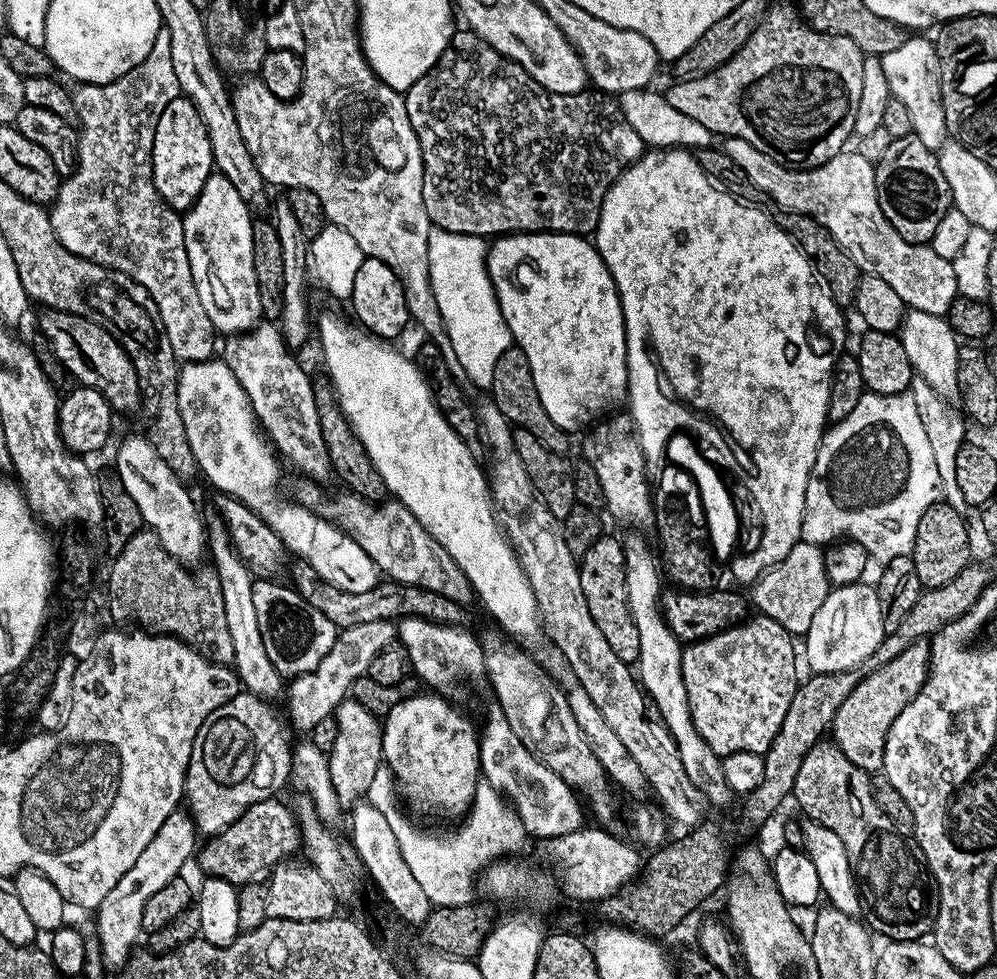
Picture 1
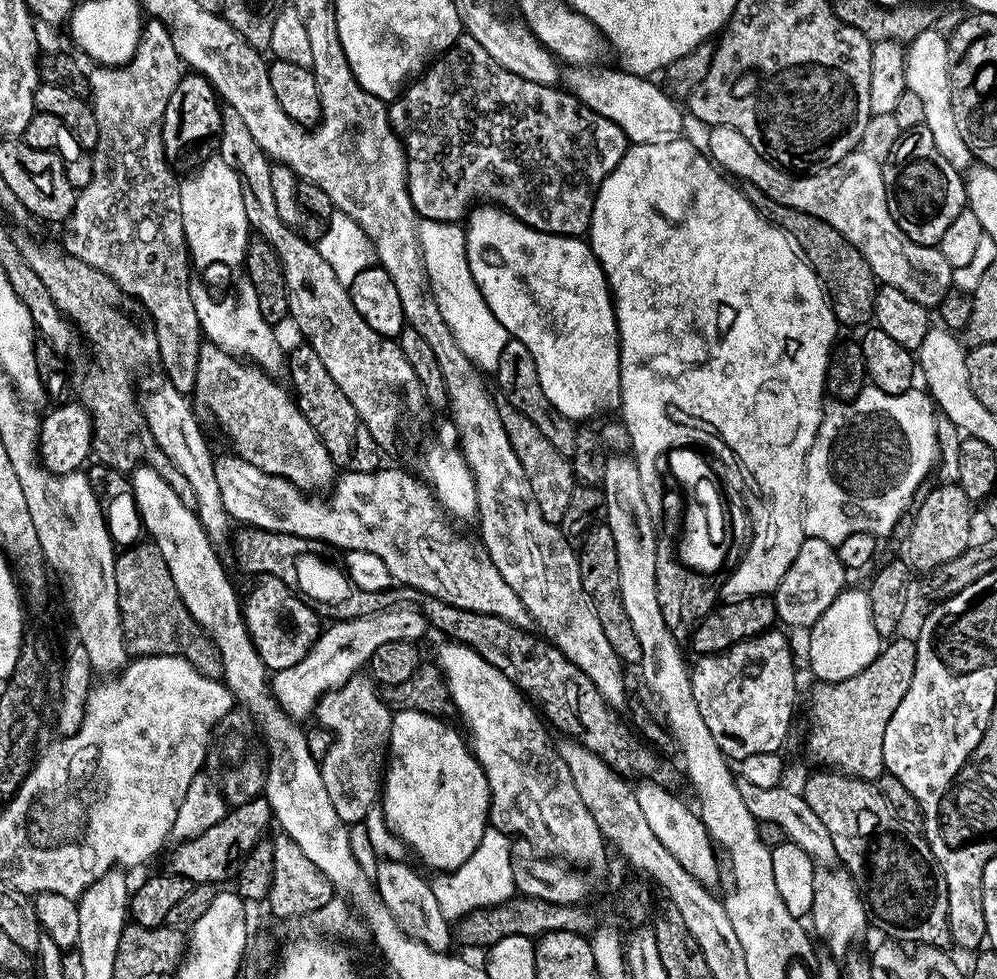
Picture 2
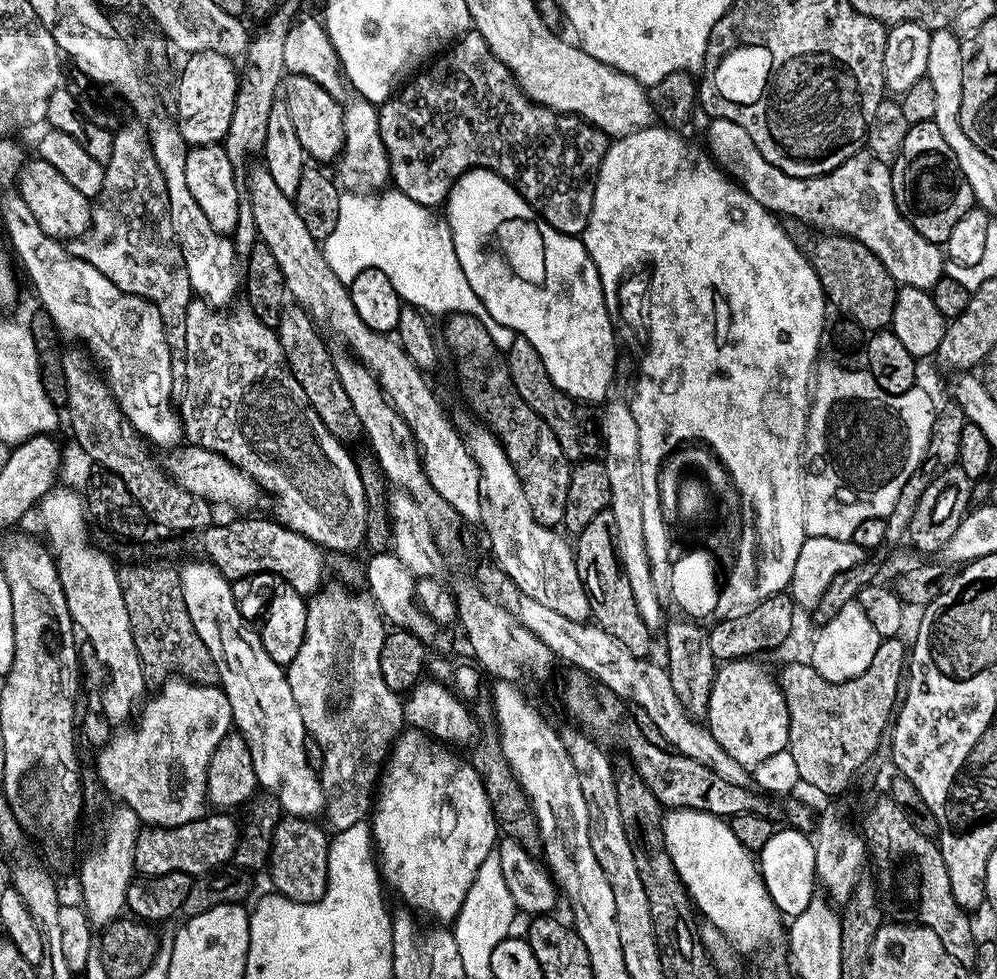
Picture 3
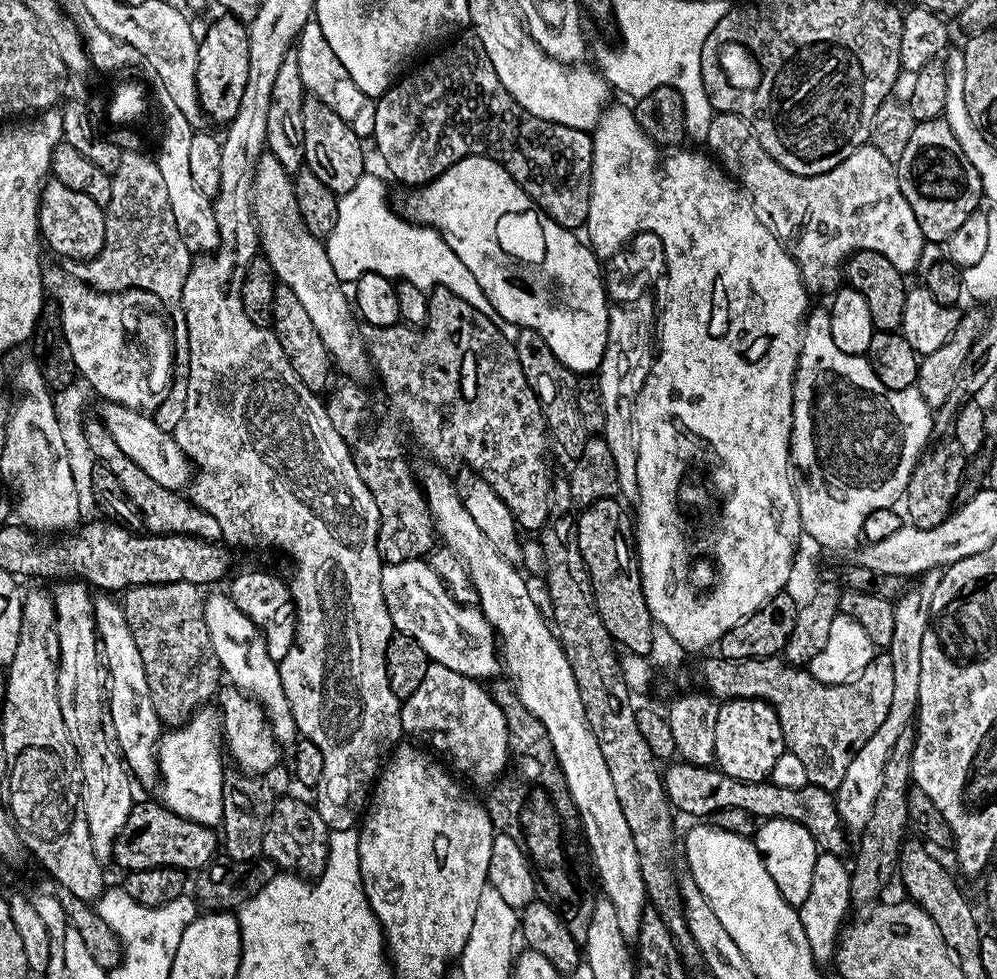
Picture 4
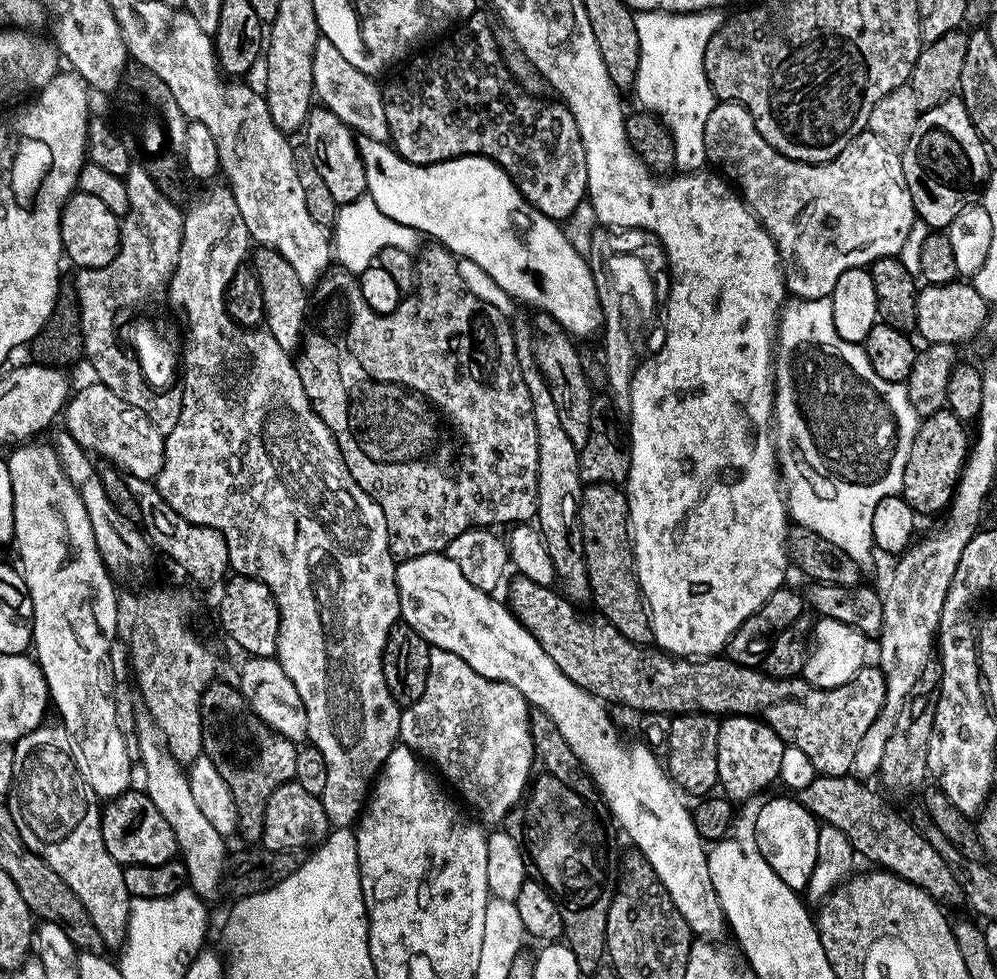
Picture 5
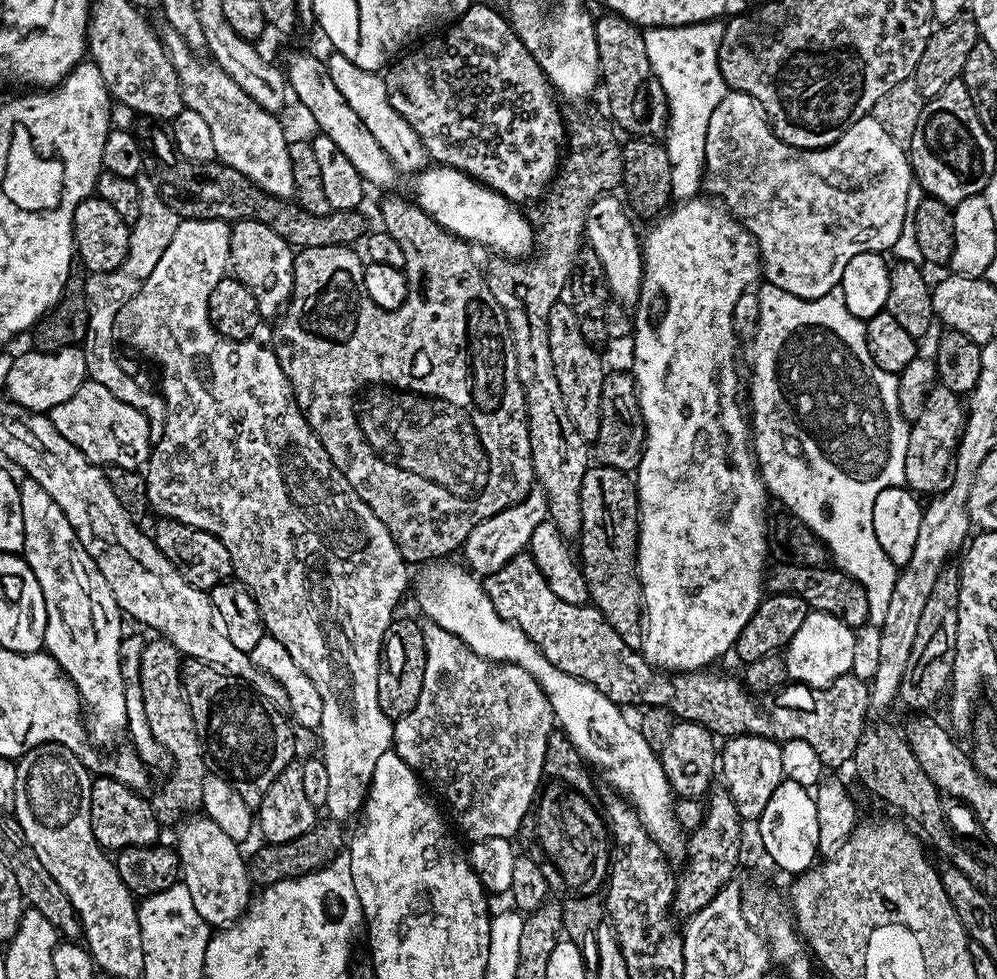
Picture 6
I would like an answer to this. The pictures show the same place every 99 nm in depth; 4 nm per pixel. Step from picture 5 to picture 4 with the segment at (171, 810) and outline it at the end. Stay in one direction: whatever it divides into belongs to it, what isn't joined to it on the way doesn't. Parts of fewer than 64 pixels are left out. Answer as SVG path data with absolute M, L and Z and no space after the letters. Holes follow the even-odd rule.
M97 599L96 634L98 648L106 665L106 716L110 721L110 732L114 743L131 775L144 784L156 784L158 780L158 749L162 735L162 725L158 718L158 710L154 710L154 698L150 698L150 682L146 682L146 666L142 666L142 654L138 654L138 646L134 646L134 634L130 634L130 626L124 617L124 609L115 599Z

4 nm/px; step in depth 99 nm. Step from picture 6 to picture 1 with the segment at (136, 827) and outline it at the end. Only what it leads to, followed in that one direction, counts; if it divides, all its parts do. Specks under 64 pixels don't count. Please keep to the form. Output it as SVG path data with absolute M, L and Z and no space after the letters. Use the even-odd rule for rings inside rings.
M273 798L254 802L254 806L230 822L226 830L207 837L199 849L198 860L200 856L200 868L205 872L205 877L225 880L233 886L243 886L259 881L263 872L264 875L271 873L281 860L295 857L301 848L302 837L297 813L293 809L291 812L280 798Z

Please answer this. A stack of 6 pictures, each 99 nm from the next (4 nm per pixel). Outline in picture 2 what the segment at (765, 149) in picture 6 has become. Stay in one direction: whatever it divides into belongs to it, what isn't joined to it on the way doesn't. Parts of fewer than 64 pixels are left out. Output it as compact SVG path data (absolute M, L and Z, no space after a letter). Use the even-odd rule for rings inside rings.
M719 124L708 128L706 134L706 152L717 168L737 181L758 186L758 190L774 198L774 202L782 202L782 206L802 210L834 226L834 230L845 236L860 251L862 258L866 258L880 284L889 284L902 290L902 294L929 310L935 309L949 288L953 287L953 268L946 258L942 258L939 247L927 248L915 244L906 238L906 234L902 234L898 222L894 222L886 202L881 161L870 158L870 154L857 150L846 154L846 158L837 164L827 165L811 174L793 174L758 154L758 150L754 150L754 146L750 146L750 142L746 142L746 138L742 138L742 134L730 126Z

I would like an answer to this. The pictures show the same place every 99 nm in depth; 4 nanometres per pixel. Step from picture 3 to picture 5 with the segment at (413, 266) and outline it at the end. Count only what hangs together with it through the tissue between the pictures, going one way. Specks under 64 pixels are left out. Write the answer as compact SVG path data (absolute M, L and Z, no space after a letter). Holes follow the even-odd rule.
M367 194L357 198L353 204L339 205L334 231L336 231L336 236L334 234L335 263L340 263L337 265L343 271L353 274L359 274L371 267L382 250L397 248L412 252L421 247L420 240L422 241L421 233L386 218L386 214L382 214L382 210L374 206L374 202Z

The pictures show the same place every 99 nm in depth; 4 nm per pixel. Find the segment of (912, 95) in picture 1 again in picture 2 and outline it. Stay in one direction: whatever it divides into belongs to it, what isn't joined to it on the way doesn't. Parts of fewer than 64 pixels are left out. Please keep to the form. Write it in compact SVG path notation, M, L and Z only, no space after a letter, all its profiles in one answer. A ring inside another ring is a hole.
M935 28L918 34L918 38L910 41L904 58L906 62L907 91L918 94L922 101L923 124L934 137L934 146L938 146L938 154L950 162L950 166L964 170L969 167L970 153L966 142L962 142L962 134L958 134L952 109L952 91L950 90L950 74L948 73L948 37Z

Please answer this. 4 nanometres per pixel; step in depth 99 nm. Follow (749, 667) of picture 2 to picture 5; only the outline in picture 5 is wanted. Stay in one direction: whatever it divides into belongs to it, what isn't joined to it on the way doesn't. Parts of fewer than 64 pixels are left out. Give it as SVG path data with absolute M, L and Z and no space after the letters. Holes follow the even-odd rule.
M752 714L726 716L718 730L718 784L723 795L733 802L748 800L780 779L784 739L762 718Z

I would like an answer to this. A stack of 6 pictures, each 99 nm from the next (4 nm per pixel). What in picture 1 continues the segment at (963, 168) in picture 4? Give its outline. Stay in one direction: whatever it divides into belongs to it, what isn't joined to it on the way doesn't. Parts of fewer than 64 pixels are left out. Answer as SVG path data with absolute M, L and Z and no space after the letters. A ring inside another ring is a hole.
M916 135L903 136L897 140L892 140L882 154L880 160L875 161L876 189L878 190L878 206L882 206L882 214L906 238L906 242L911 244L928 244L934 238L934 230L938 230L938 222L942 222L942 217L948 213L948 209L953 207L952 191L946 182L946 174L942 174L940 161L937 153L931 148L927 148L922 142L922 138Z

